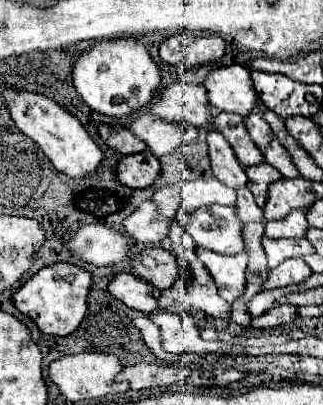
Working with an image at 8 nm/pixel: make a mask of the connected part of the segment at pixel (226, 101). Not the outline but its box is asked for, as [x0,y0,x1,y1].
[204,63,260,117]

